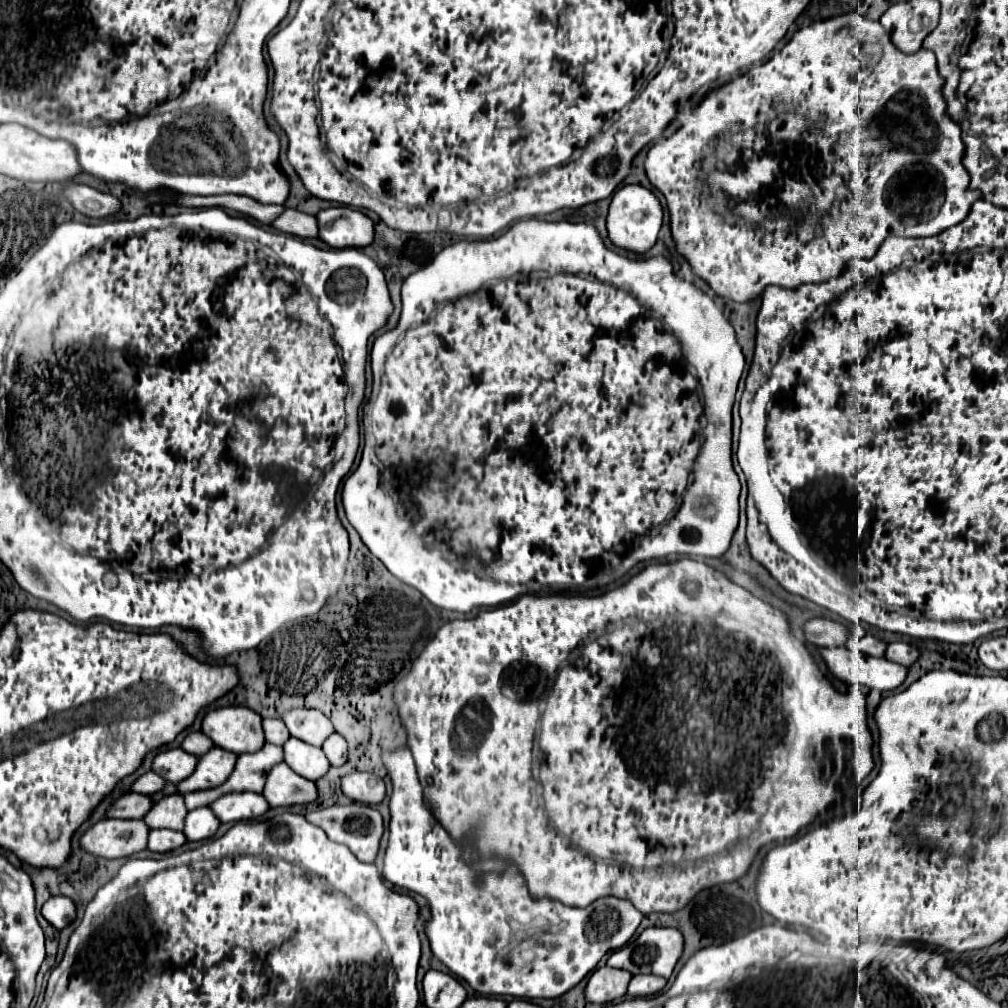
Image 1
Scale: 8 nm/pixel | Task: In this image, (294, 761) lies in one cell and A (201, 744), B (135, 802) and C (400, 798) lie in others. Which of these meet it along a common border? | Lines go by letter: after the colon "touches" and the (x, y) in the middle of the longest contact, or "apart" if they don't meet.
A: apart
B: apart
C: apart

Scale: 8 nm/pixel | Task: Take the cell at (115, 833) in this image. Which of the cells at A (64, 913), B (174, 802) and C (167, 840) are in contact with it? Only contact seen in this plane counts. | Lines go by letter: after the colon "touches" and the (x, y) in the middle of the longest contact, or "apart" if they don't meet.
A: apart
B: touches (146, 823)
C: touches (148, 838)

